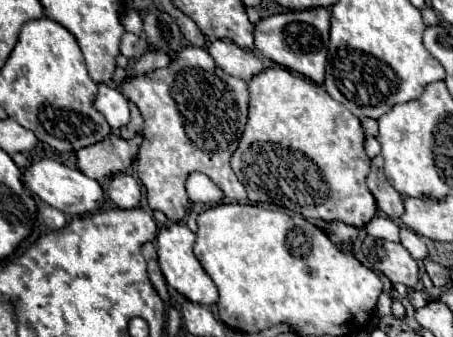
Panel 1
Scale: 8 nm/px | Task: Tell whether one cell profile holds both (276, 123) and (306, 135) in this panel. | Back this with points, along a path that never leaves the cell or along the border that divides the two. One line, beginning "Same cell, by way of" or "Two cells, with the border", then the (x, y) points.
Same cell, by way of (290, 136)

